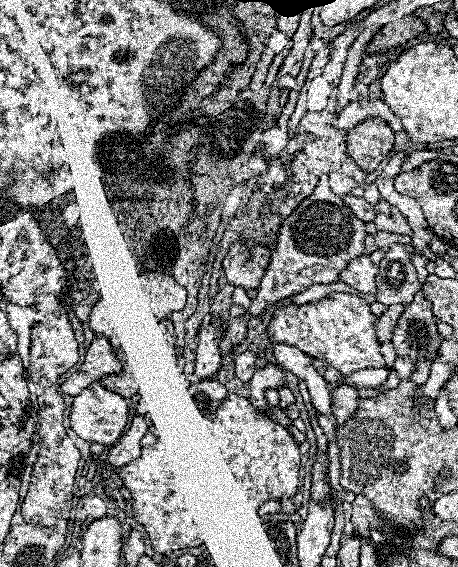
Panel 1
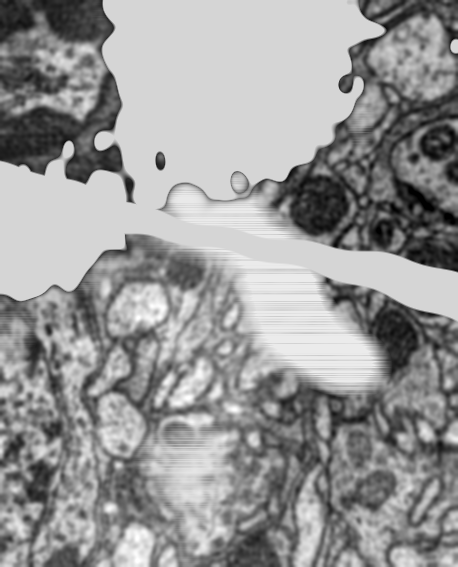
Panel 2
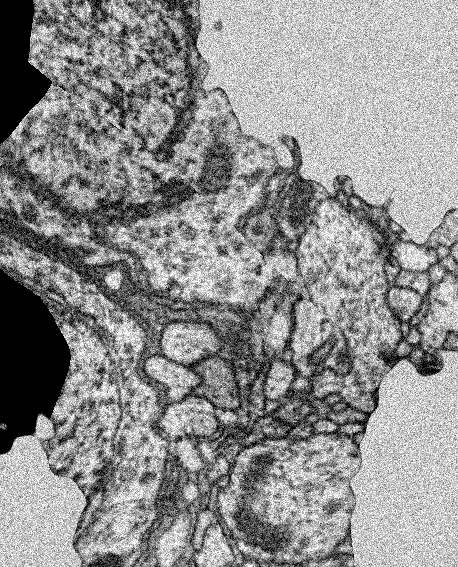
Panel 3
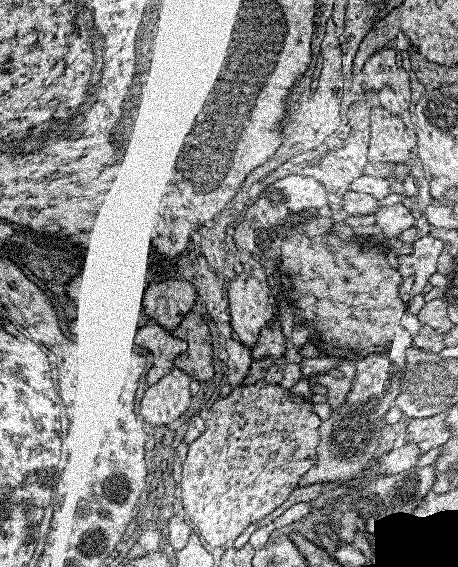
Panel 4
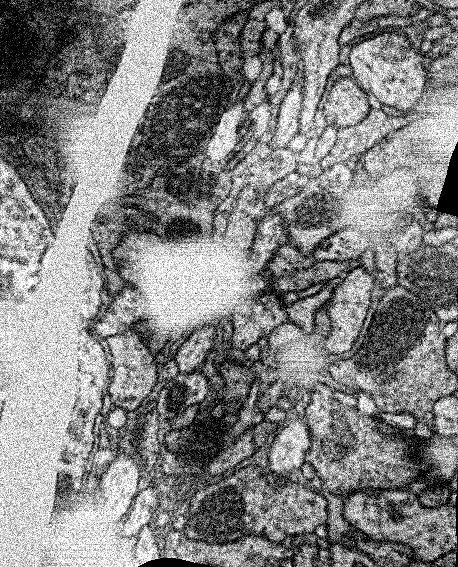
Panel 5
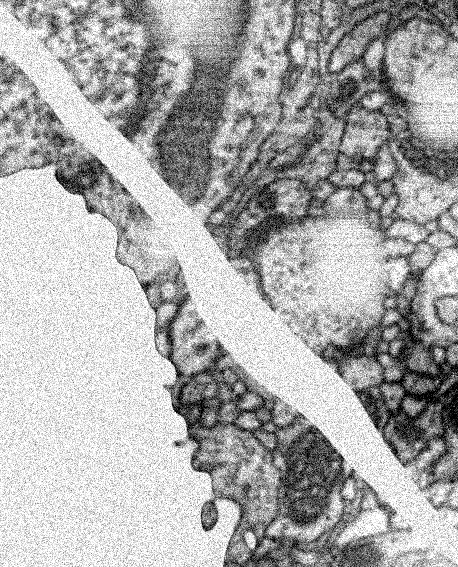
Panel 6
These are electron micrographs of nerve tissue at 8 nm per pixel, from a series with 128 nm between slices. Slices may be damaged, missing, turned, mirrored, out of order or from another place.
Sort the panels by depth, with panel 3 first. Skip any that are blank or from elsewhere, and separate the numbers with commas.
3, 6, 4, 1, 2, 5

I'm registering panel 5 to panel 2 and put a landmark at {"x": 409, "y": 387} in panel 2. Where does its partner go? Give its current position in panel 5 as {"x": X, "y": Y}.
{"x": 407, "y": 374}

